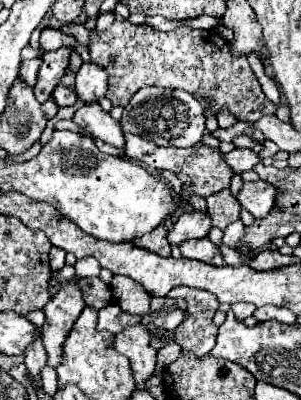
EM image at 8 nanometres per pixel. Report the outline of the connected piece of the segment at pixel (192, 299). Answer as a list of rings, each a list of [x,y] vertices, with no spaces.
[[[187,286],[173,288],[166,295],[172,299],[175,296],[185,300],[189,317],[176,328],[174,342],[182,346],[182,350],[194,352],[196,356],[206,356],[214,348],[218,334],[218,326],[212,322],[218,310],[216,296]]]

